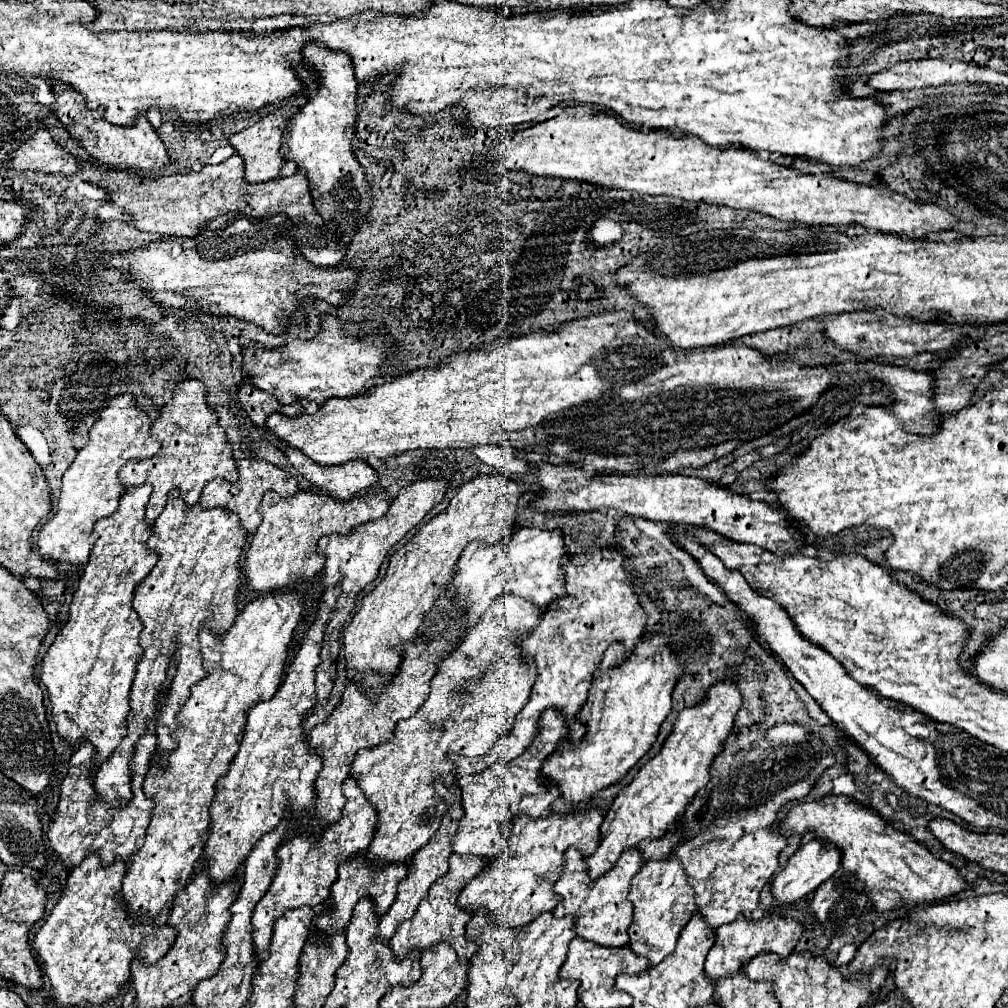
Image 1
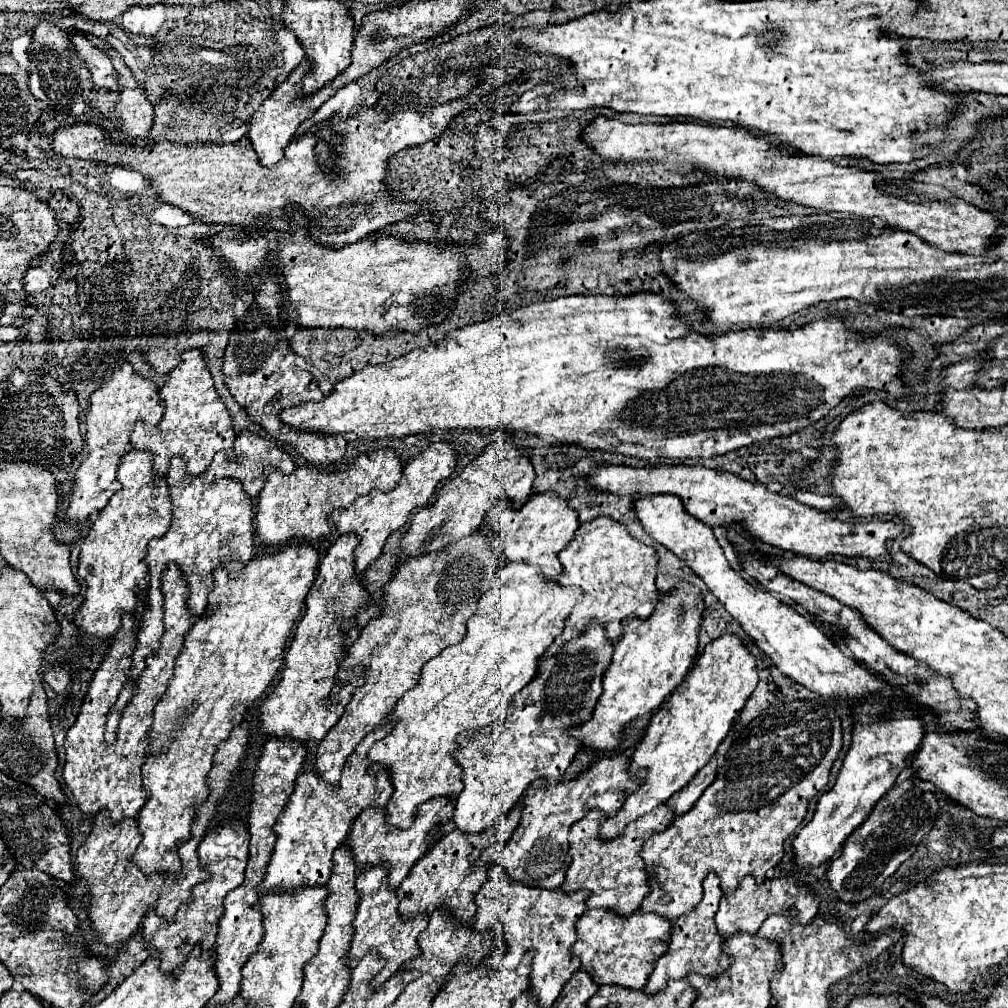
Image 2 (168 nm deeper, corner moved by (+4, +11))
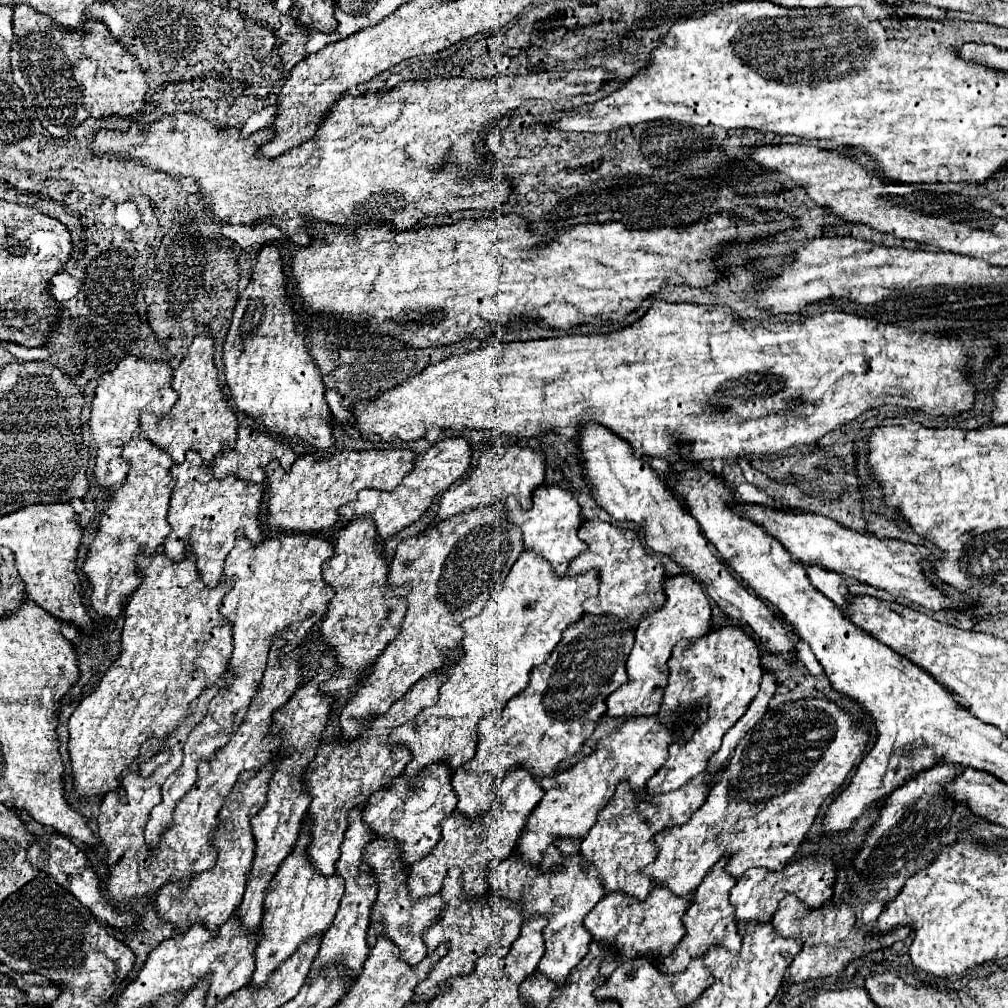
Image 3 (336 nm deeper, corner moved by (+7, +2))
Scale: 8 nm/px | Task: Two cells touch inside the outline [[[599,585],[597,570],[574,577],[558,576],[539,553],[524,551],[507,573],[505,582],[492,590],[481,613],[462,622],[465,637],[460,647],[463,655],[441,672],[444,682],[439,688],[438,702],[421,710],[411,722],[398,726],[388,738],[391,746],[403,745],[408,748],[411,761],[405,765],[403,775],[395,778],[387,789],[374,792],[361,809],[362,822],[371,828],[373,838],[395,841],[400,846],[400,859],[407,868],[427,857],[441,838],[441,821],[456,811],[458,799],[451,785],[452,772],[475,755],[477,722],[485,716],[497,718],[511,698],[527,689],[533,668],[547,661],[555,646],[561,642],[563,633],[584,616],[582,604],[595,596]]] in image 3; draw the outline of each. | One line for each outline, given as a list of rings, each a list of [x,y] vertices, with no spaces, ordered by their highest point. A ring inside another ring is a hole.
[[[524,551],[515,561],[505,582],[496,586],[480,614],[462,622],[465,637],[460,647],[463,655],[441,672],[444,682],[439,688],[438,702],[424,708],[411,722],[398,726],[391,732],[391,746],[403,745],[411,753],[411,761],[405,765],[403,778],[414,781],[421,771],[431,764],[442,763],[455,772],[473,758],[477,749],[477,722],[485,716],[499,716],[507,702],[527,689],[535,666],[547,661],[555,646],[561,642],[563,633],[584,616],[582,604],[595,596],[600,580],[597,570],[579,573],[574,577],[558,576],[539,553]]]
[[[446,764],[427,766],[414,781],[398,776],[387,789],[378,790],[365,802],[361,809],[362,822],[371,828],[374,837],[395,841],[400,846],[403,865],[411,867],[426,858],[438,844],[441,835],[441,821],[456,811],[457,794],[453,791],[452,773]]]

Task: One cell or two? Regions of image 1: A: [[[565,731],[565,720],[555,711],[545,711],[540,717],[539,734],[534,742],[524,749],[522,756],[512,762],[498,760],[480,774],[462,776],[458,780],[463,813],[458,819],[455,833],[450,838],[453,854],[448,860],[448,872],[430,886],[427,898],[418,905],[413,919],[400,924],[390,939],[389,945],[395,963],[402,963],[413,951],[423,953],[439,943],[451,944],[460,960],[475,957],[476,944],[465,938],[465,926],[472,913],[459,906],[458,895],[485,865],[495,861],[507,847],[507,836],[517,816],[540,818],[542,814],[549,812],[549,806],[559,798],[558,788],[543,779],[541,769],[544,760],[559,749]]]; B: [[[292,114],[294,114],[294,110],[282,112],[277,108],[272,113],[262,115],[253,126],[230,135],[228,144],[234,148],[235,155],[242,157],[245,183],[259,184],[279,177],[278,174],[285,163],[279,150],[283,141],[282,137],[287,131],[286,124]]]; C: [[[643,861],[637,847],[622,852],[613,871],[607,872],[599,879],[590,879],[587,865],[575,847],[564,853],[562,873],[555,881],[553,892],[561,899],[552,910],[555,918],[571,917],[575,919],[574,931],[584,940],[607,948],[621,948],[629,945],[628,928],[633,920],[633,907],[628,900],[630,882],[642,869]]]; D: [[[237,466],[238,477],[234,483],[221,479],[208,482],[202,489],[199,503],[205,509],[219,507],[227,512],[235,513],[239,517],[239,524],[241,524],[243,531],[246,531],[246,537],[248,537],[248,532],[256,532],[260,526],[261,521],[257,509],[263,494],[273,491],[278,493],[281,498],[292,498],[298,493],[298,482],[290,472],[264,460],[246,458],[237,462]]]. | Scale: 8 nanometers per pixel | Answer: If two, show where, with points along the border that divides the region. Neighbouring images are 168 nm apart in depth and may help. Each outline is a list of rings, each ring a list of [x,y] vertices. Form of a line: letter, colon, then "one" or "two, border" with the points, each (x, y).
A: two, border (453, 854), (477, 855), (488, 863)
B: one
C: one
D: one

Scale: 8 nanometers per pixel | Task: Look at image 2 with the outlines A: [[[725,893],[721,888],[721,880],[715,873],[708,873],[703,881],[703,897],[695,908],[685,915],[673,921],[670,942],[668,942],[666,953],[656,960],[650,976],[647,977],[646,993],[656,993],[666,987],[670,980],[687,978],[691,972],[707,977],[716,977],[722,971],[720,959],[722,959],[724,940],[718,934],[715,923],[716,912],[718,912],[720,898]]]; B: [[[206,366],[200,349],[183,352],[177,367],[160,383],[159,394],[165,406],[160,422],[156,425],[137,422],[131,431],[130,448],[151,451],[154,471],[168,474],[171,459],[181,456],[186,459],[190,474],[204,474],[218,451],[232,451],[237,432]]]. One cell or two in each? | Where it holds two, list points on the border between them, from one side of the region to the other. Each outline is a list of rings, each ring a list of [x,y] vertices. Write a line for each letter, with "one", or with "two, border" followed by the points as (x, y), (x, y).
A: one
B: one

